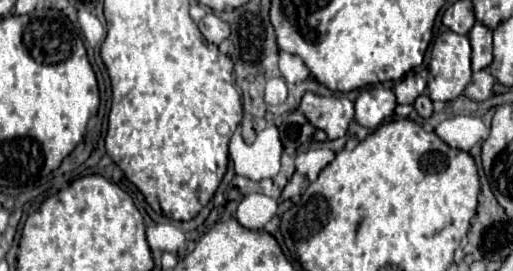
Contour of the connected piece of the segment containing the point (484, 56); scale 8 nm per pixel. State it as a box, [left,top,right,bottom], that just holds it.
[469,22,493,72]

